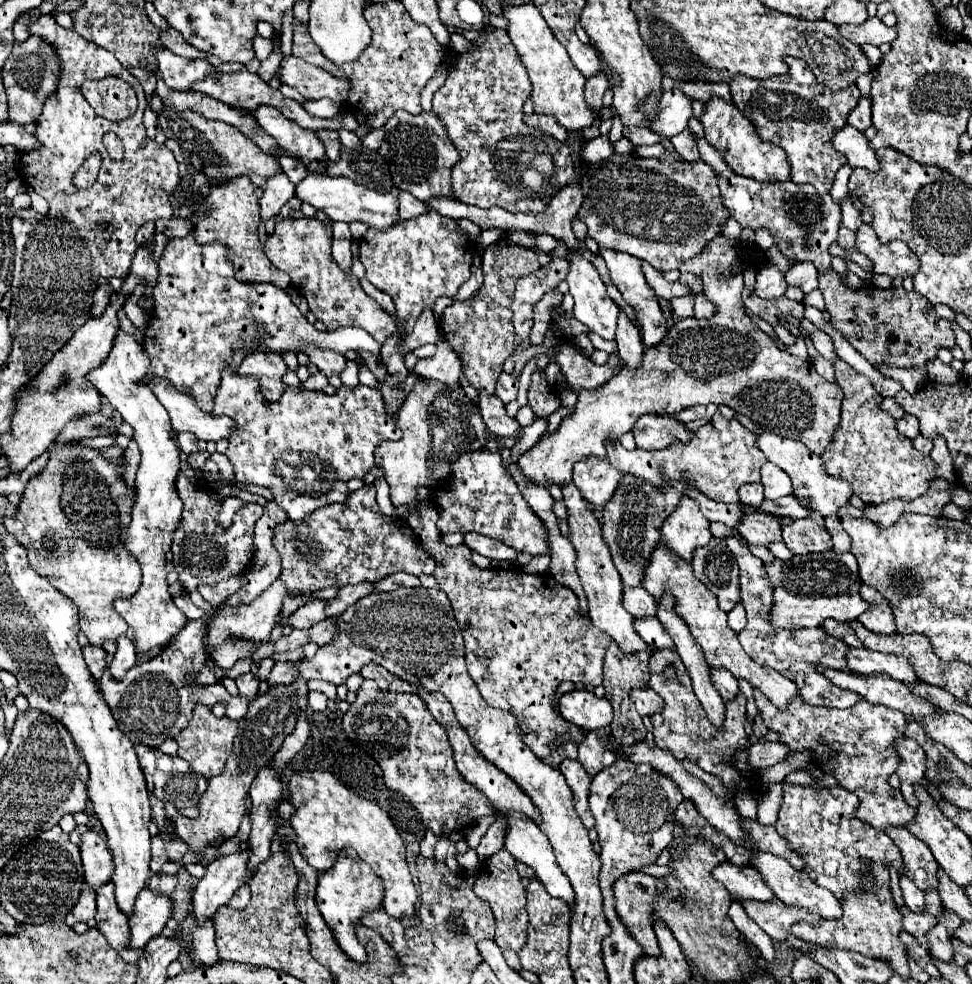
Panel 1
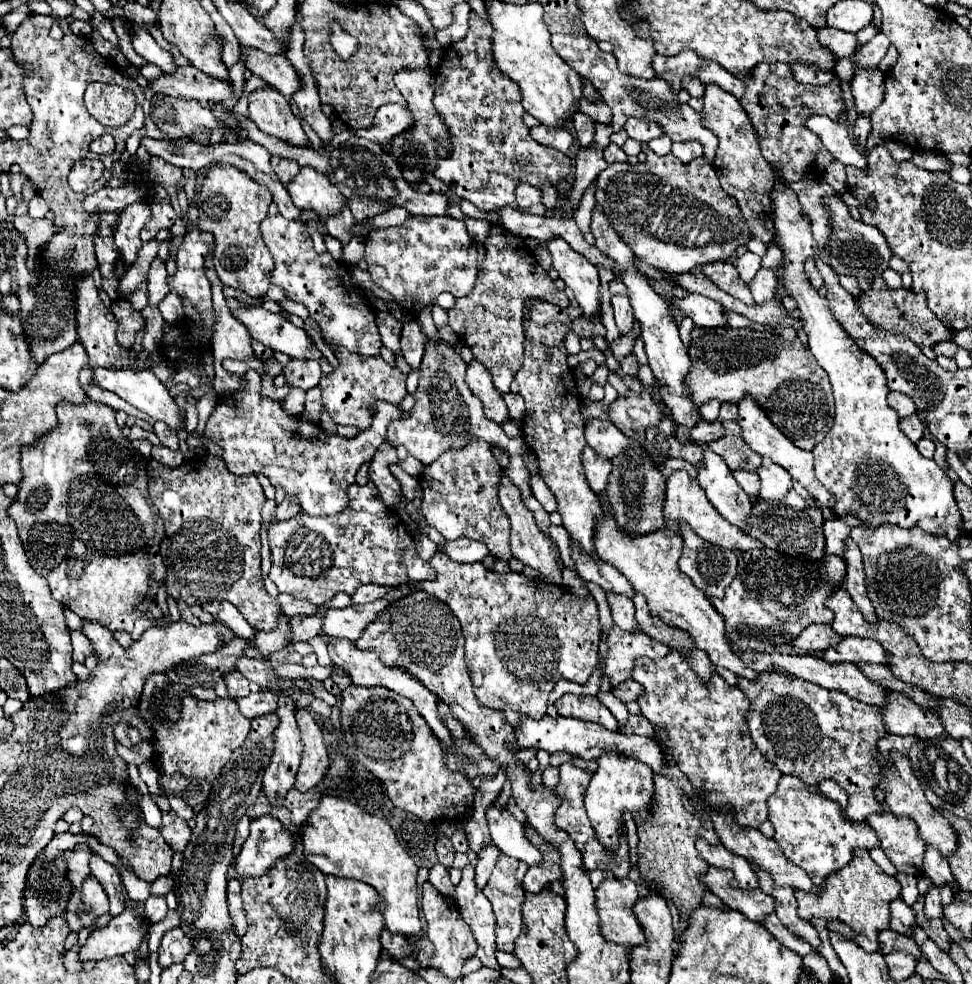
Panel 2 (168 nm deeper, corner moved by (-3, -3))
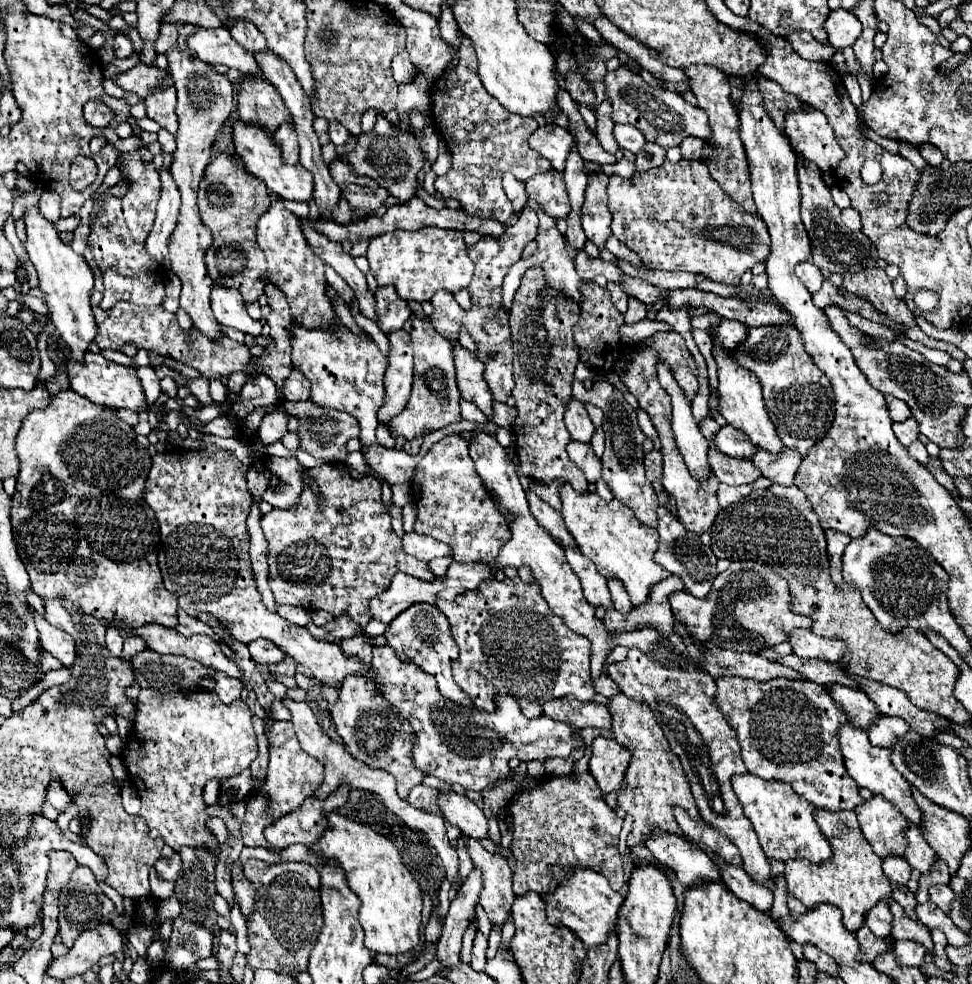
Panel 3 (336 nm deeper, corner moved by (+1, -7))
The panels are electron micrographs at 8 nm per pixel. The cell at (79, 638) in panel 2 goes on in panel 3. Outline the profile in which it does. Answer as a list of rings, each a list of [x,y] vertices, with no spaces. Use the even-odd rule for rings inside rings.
[[[36,614],[36,628],[40,630],[40,640],[46,652],[50,652],[54,658],[58,658],[66,668],[72,666],[76,658],[76,644],[68,634],[54,628],[50,622],[46,622],[40,614]]]

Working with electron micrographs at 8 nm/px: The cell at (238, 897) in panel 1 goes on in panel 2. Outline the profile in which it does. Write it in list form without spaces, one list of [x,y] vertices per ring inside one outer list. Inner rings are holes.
[[[228,880],[227,885],[227,903],[234,932],[242,938],[246,932],[246,918],[244,918],[244,908],[242,908],[242,896],[240,896],[240,880]]]

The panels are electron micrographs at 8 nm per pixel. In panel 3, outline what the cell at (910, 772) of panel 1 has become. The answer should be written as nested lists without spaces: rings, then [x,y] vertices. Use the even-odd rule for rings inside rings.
[[[880,716],[874,726],[868,732],[868,738],[874,746],[880,748],[892,748],[892,742],[896,742],[896,738],[902,738],[906,732],[910,730],[910,726],[902,720],[902,718],[894,718],[894,716]]]

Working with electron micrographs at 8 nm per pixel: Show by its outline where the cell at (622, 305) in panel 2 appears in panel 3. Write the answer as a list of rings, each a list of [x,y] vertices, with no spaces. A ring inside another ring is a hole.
[[[608,282],[608,290],[610,290],[610,296],[612,296],[612,304],[624,314],[626,306],[628,306],[628,294],[616,282]]]

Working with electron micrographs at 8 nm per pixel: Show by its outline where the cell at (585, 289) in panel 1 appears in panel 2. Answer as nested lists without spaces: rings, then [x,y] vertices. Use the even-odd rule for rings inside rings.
[[[562,238],[548,240],[546,248],[552,256],[552,268],[564,280],[566,288],[574,292],[584,316],[592,318],[592,314],[598,314],[600,312],[598,270],[588,260],[584,260],[582,254],[576,254]]]

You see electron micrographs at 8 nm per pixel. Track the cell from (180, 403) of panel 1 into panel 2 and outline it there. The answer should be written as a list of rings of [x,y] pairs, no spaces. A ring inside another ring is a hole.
[[[126,366],[126,368],[94,368],[92,384],[102,388],[102,390],[110,390],[110,392],[118,394],[128,404],[146,412],[154,420],[166,422],[170,428],[178,428],[182,424],[182,420],[178,418],[178,404],[168,394],[168,390],[162,386],[162,382],[152,374],[150,368],[132,368],[132,366]]]

